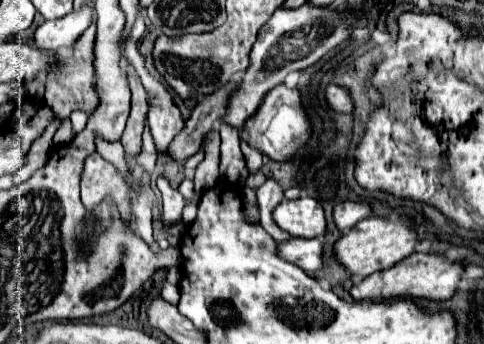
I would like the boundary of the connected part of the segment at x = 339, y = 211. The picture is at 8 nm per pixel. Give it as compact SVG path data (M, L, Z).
M346 200L334 208L334 222L340 232L348 232L352 226L356 226L362 218L372 214L372 206L368 202L352 202Z

